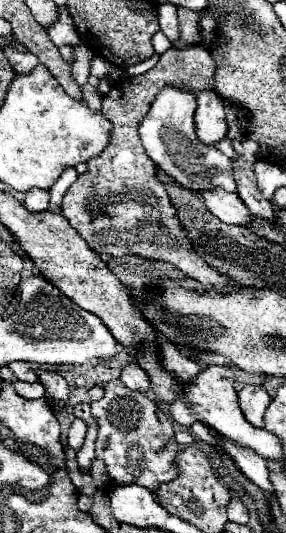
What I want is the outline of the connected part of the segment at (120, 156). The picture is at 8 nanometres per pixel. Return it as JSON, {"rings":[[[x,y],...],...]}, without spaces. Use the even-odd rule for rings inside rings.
{"rings":[[[170,48],[166,50],[158,64],[142,76],[132,76],[120,80],[118,88],[112,88],[102,96],[102,116],[110,120],[112,132],[110,142],[100,156],[94,156],[86,162],[88,172],[80,174],[78,180],[66,190],[62,198],[62,216],[68,218],[72,228],[88,242],[88,246],[98,254],[124,256],[138,254],[142,258],[164,260],[180,268],[186,276],[202,282],[204,288],[232,288],[234,284],[210,268],[190,246],[186,232],[182,230],[176,210],[170,204],[164,184],[156,180],[156,164],[144,152],[140,144],[138,126],[140,120],[148,114],[152,100],[160,94],[162,88],[186,88],[188,92],[198,92],[204,88],[214,90],[214,60],[206,48]],[[90,202],[96,202],[102,212],[94,214]]]}

